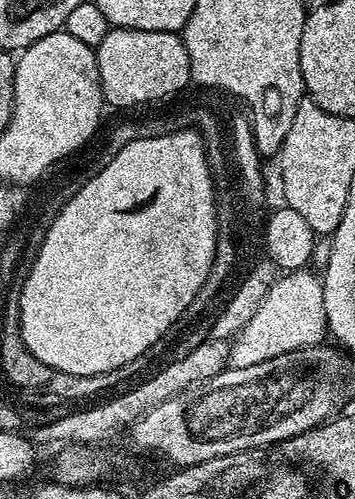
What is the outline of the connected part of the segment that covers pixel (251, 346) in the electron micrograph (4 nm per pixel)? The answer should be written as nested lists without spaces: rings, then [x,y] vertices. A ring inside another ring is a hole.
[[[311,268],[293,270],[276,277],[269,288],[253,320],[235,335],[230,343],[230,365],[249,368],[249,364],[261,364],[261,360],[273,360],[273,356],[288,354],[306,346],[322,343],[325,338],[327,317],[323,303],[323,284],[320,275]]]

